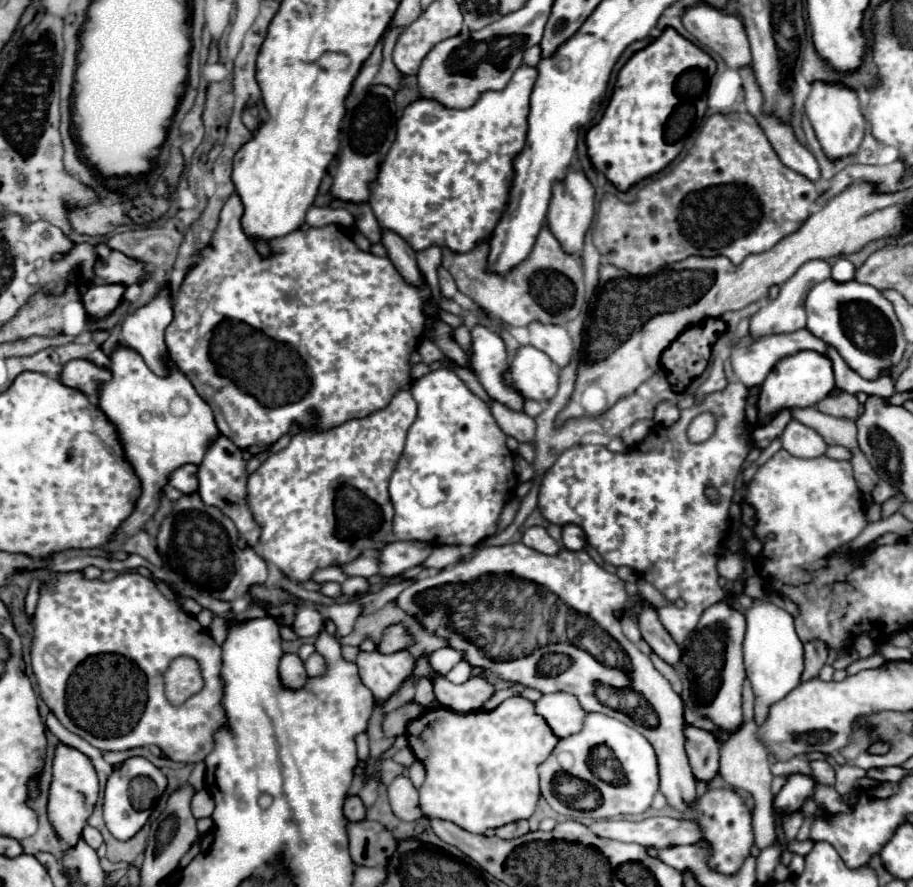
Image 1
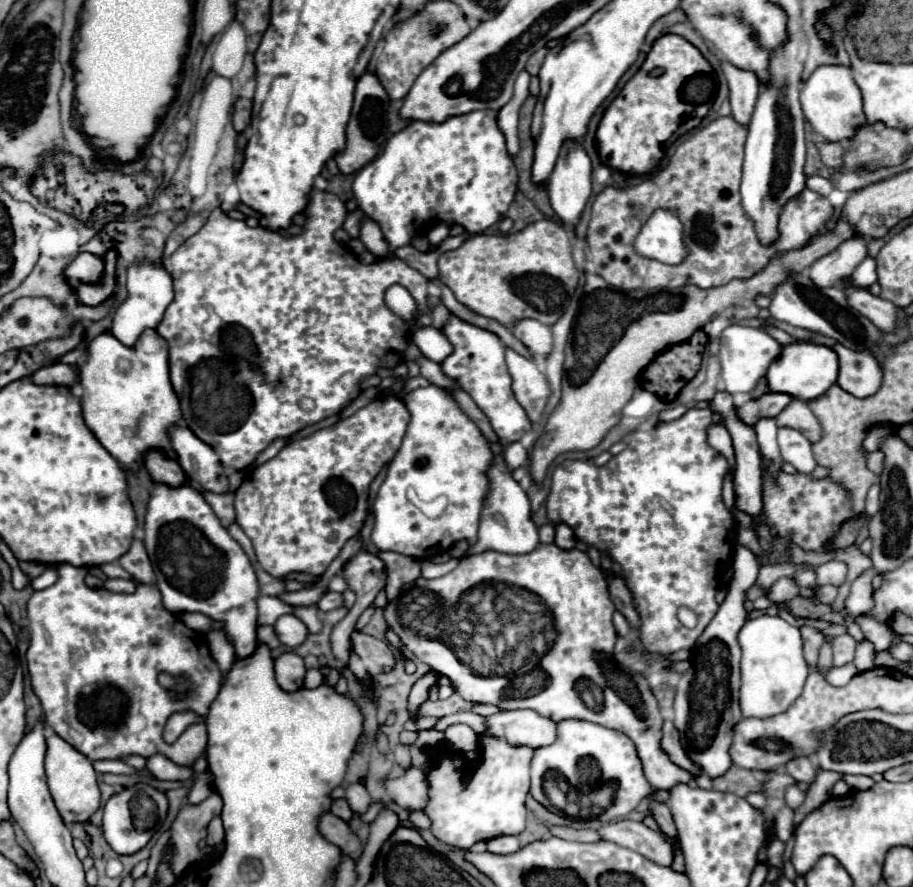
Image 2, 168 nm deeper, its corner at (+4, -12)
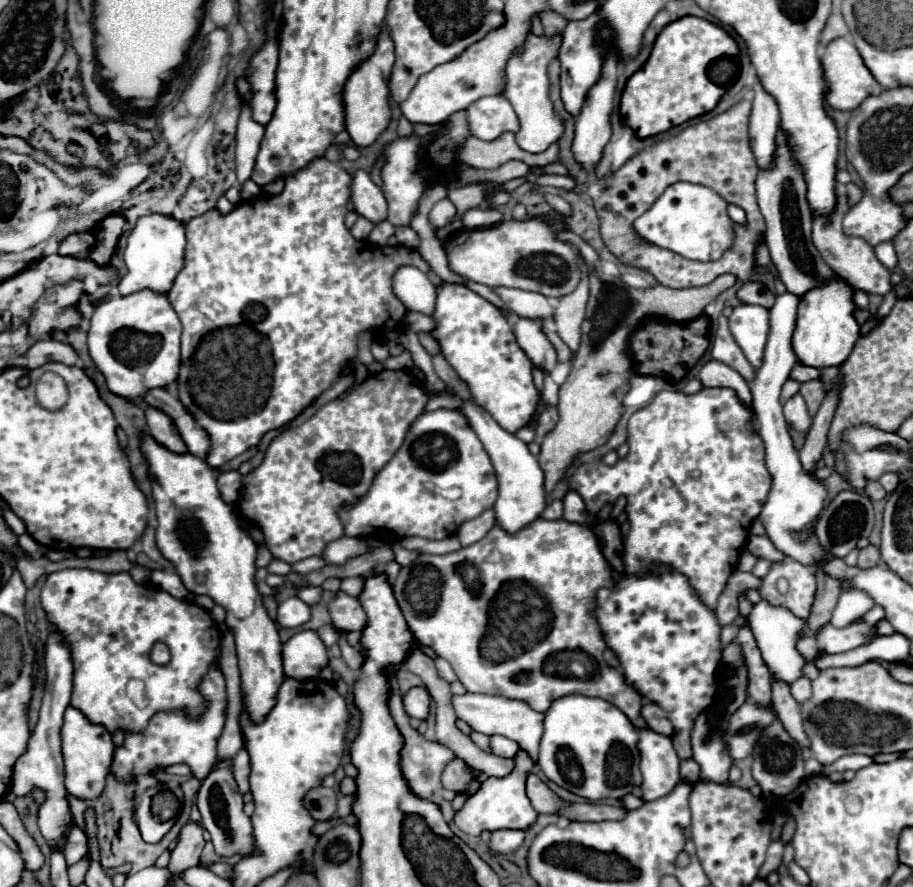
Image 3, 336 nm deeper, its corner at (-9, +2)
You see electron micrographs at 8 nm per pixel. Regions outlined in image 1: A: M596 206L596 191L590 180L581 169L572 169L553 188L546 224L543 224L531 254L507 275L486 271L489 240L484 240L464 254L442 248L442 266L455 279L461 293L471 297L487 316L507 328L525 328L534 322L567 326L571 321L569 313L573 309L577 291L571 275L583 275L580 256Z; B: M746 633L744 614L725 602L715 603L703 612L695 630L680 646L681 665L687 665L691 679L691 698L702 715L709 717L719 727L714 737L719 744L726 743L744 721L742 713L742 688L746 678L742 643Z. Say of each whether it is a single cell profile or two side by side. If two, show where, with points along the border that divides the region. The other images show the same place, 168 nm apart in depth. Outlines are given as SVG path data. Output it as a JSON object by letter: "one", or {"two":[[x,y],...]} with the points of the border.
{"A":{"two":[[546,224],[548,230],[567,253],[579,256]]},"B":"one"}

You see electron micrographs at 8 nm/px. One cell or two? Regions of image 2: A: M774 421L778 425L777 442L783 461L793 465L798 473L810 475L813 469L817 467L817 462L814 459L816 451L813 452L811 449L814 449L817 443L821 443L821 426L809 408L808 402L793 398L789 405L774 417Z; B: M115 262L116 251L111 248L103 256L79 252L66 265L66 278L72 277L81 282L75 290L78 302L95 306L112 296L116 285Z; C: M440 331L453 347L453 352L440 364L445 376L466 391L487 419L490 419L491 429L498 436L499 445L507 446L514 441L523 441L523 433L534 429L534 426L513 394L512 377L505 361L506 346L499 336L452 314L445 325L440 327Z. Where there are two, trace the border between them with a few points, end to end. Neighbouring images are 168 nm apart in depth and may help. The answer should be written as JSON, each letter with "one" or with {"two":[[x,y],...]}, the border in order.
{"A":{"two":[[778,427],[790,426],[798,430],[813,446]]},"B":{"two":[[102,256],[103,269],[101,277],[96,282],[81,282]]},"C":"one"}

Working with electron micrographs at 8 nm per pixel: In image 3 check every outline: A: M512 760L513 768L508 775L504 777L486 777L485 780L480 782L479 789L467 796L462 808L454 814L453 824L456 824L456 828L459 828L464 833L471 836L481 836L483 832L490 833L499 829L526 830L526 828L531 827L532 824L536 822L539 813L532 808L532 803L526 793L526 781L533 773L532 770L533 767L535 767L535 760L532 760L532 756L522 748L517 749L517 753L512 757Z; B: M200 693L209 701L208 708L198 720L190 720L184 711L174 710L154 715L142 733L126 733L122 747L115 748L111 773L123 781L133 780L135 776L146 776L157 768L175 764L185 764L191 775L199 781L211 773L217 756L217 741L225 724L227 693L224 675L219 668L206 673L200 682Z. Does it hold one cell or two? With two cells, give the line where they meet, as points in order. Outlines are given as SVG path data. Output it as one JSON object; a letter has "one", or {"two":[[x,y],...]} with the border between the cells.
{"A":"one","B":"one"}

